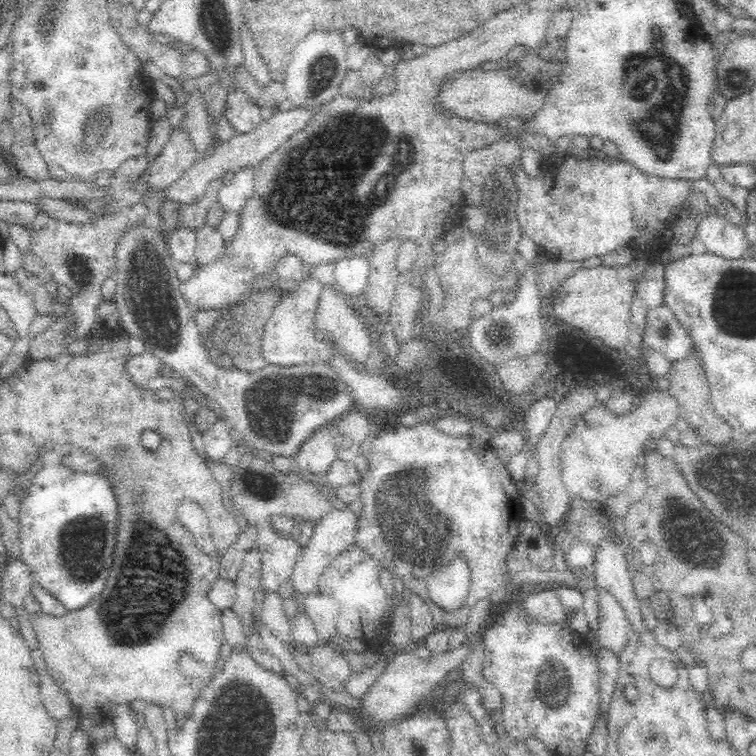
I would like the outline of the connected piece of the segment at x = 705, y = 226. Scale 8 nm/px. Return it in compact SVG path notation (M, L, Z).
M710 215L707 216L696 228L697 238L707 248L706 251L721 256L728 260L740 260L750 256L750 243L746 237L746 232L742 226L734 226L724 217Z

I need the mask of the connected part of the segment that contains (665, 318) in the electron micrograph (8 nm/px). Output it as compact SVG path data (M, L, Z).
M665 304L649 311L640 333L642 344L660 352L669 362L691 352L691 336Z

